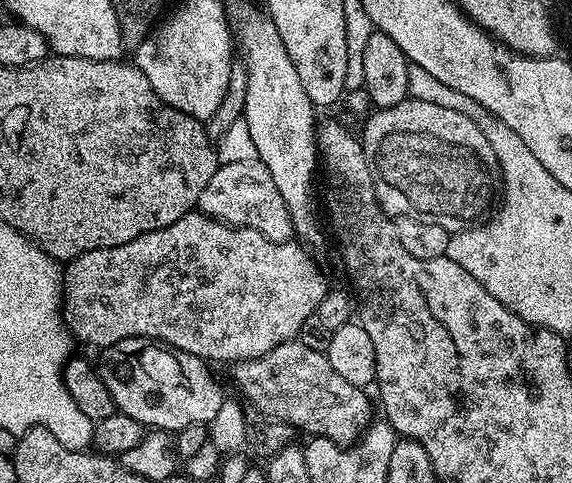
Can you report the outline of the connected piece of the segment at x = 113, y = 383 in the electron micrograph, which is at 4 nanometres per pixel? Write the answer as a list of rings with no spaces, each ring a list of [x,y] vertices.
[[[137,336],[116,342],[105,349],[101,356],[102,365],[97,365],[96,371],[101,376],[104,386],[108,386],[108,392],[112,394],[115,409],[136,418],[136,422],[140,422],[147,429],[177,434],[184,430],[184,426],[209,425],[220,411],[224,393],[221,386],[214,381],[213,374],[206,369],[209,367],[194,368],[190,366],[191,361],[185,355],[169,347],[159,346],[154,342],[147,343],[141,336]]]

